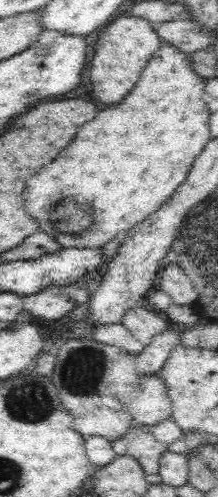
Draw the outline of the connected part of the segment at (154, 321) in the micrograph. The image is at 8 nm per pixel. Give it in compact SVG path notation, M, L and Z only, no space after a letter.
M139 305L128 310L123 326L145 346L148 346L159 332L168 329L168 323L157 316L156 311L144 309Z

